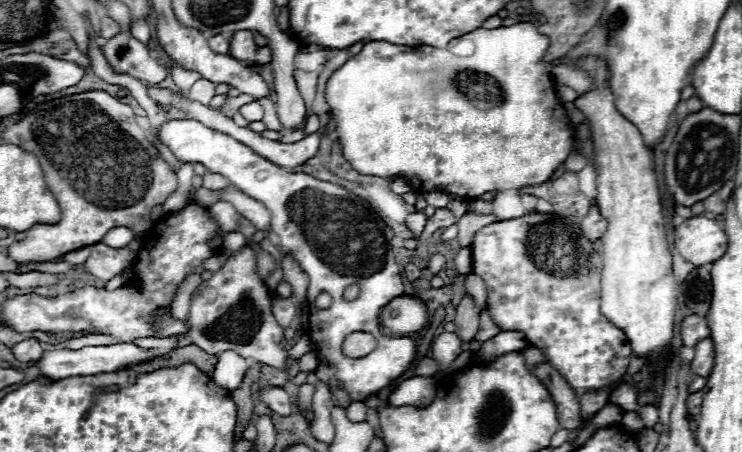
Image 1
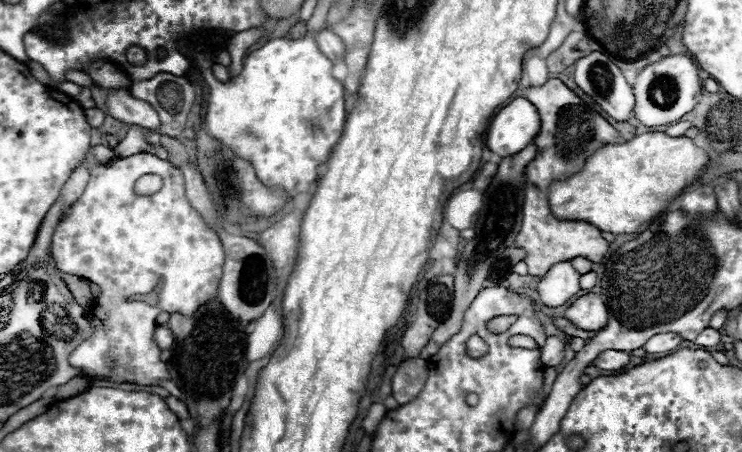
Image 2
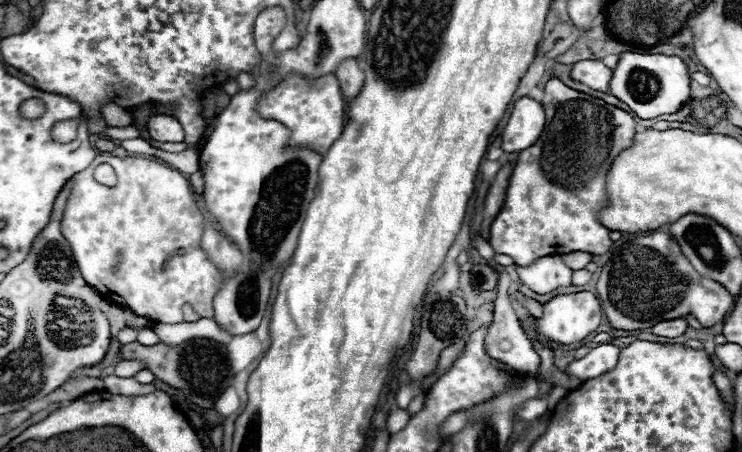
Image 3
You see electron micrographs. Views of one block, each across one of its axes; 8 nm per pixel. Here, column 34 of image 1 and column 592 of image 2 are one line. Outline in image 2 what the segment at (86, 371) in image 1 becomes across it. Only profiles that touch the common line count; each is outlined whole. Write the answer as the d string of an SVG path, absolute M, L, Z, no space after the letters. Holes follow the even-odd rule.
M604 350L598 354L598 358L592 362L592 366L602 368L602 370L620 370L630 362L630 354L628 352L620 352L620 350Z

